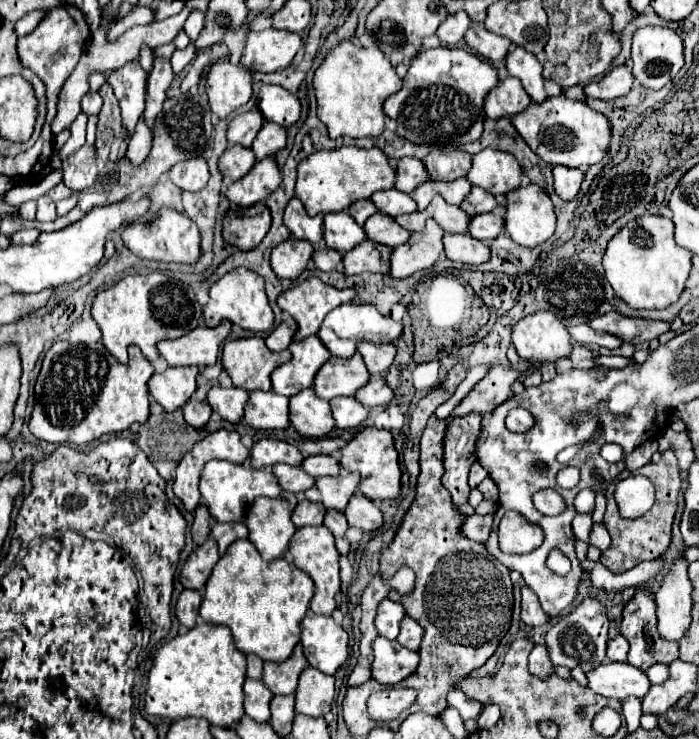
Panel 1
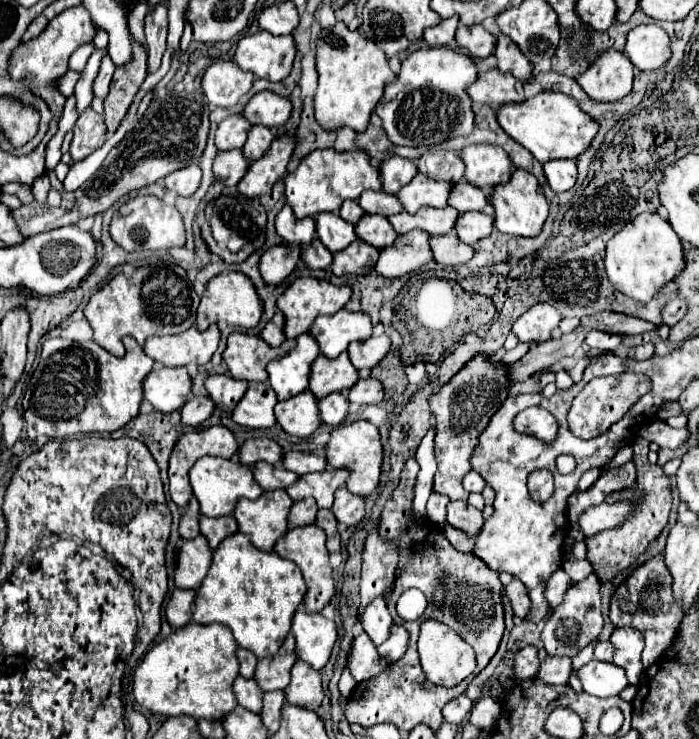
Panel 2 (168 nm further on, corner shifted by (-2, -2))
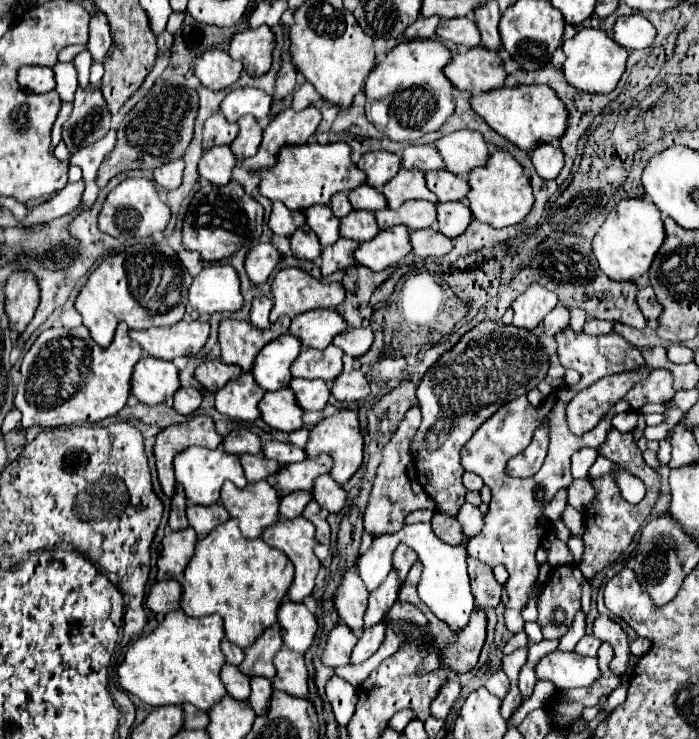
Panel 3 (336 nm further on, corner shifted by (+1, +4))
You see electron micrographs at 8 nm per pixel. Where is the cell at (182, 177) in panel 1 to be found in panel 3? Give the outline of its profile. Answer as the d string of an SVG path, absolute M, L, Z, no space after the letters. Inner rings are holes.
M171 160L159 168L153 170L153 182L165 190L179 188L183 180L183 160Z

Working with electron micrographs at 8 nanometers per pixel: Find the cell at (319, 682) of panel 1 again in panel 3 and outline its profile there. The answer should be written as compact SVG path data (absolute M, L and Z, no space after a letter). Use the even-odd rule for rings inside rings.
M281 648L273 658L277 674L271 678L273 690L283 690L291 696L307 696L307 668L303 662L303 654L291 652L289 648Z

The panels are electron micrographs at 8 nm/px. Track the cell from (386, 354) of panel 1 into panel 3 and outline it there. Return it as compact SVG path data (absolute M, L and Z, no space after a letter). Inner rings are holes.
M369 326L343 330L341 334L333 338L333 344L341 348L347 356L353 356L353 358L363 356L371 348L371 342L373 342L373 332Z

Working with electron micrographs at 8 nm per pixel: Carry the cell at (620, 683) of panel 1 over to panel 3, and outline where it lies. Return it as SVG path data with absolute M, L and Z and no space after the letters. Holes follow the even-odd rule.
M551 652L537 662L535 674L539 680L549 680L557 690L563 690L593 684L599 678L599 666L597 660L575 652Z

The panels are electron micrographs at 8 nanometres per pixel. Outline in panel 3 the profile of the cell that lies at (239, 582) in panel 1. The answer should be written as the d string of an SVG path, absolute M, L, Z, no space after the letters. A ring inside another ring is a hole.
M231 518L225 524L219 524L209 536L195 544L193 558L185 568L185 582L181 592L181 610L187 616L207 616L217 612L225 622L225 638L239 648L247 648L247 644L255 642L255 636L277 622L277 608L281 598L287 594L293 580L293 564L287 556L271 546L267 546L261 538L247 540L241 536L237 520Z

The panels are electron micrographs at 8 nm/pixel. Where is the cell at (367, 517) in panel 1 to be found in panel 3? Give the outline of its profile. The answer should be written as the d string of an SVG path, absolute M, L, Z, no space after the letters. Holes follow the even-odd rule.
M327 474L315 478L311 494L313 494L313 500L327 512L339 512L345 506L345 490Z

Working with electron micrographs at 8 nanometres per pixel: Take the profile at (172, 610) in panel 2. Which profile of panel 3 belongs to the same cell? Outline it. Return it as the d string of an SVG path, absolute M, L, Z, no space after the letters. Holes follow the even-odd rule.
M163 580L155 582L147 596L147 608L155 614L167 614L175 608L179 608L181 600L181 586L177 580Z

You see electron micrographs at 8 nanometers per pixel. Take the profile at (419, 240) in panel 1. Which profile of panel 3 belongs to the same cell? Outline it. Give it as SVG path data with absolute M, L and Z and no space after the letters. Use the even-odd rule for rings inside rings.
M393 226L381 230L375 238L363 242L355 252L353 258L357 264L379 272L387 266L401 262L411 252L409 246L409 230L403 226Z

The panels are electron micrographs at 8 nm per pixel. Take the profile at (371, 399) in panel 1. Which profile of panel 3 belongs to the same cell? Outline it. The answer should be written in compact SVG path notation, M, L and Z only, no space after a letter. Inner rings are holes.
M361 370L341 372L331 382L331 396L337 402L351 402L351 400L363 400L369 394L369 382L365 380L365 374Z

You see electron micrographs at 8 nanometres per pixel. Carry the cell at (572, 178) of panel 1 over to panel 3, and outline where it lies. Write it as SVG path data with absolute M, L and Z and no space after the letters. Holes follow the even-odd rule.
M539 144L531 150L531 162L543 180L553 180L563 168L563 152L555 144Z

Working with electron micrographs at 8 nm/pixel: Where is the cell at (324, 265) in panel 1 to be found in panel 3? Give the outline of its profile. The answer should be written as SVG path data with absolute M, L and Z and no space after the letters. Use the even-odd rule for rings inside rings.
M301 226L299 230L293 232L291 236L291 252L297 258L303 260L317 260L319 252L321 252L321 244L317 240L317 236L311 232L311 228Z

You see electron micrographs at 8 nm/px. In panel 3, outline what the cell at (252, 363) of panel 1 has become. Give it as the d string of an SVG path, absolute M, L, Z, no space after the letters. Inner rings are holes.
M281 316L271 328L259 330L251 322L223 318L219 324L219 344L221 344L221 360L227 364L241 366L243 372L251 370L251 364L257 352L269 342L289 332L289 316Z

